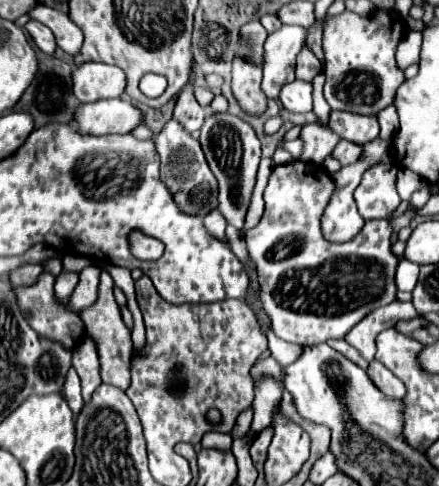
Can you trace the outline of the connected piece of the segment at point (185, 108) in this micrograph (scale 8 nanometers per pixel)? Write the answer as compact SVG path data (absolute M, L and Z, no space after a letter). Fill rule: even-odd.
M185 85L183 91L179 93L173 119L179 121L183 125L183 129L189 131L189 133L193 133L201 127L201 123L205 119L205 109L195 101L191 85Z

